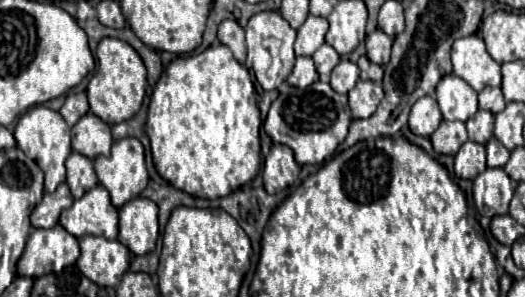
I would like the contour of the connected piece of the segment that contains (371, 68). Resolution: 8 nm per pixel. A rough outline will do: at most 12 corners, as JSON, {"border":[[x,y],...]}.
{"border":[[359,57],[361,79],[381,83],[383,67]]}

